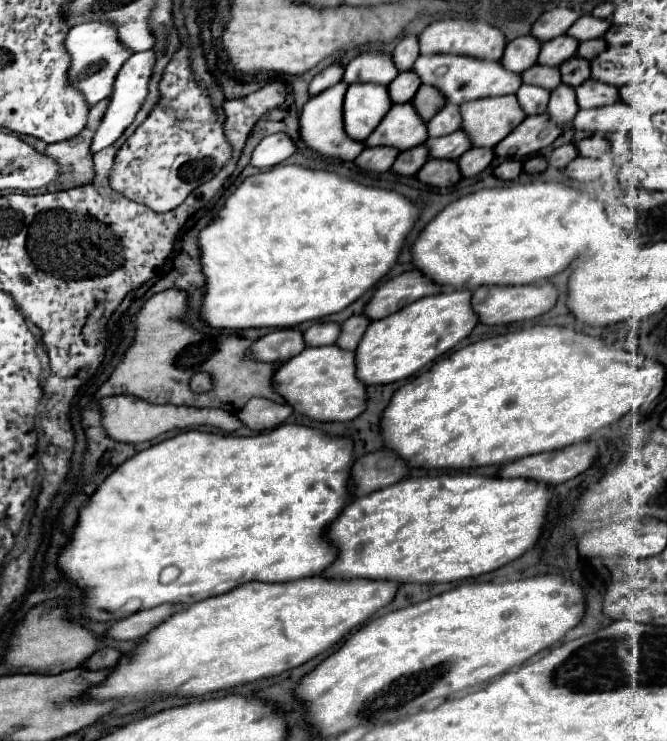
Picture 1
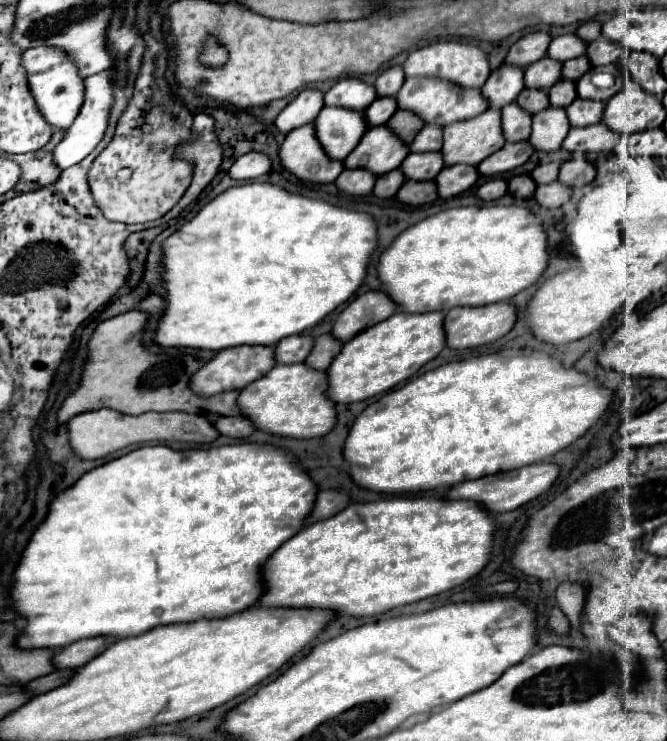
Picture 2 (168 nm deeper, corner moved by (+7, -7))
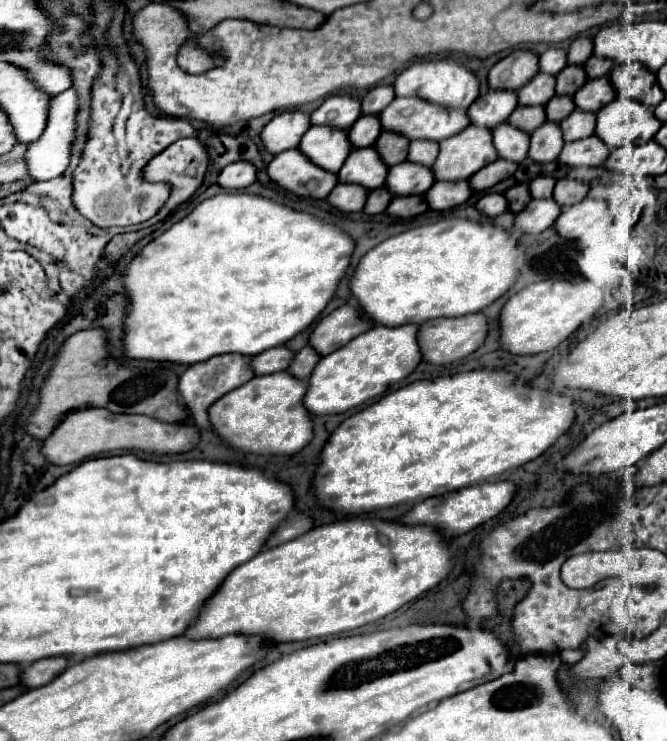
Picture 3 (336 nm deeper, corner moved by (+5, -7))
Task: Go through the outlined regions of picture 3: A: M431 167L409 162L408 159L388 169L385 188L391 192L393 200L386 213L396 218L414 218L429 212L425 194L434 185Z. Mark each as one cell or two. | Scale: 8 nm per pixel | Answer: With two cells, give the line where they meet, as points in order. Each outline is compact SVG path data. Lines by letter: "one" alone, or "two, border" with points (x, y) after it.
A: two, border (424, 195), (412, 194), (393, 197)

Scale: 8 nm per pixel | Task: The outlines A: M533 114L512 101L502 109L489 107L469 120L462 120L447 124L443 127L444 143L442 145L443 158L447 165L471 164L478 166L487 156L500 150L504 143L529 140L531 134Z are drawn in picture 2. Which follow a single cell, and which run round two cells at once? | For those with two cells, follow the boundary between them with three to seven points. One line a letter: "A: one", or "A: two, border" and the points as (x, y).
A: two, border (501, 109), (501, 127), (506, 142)

